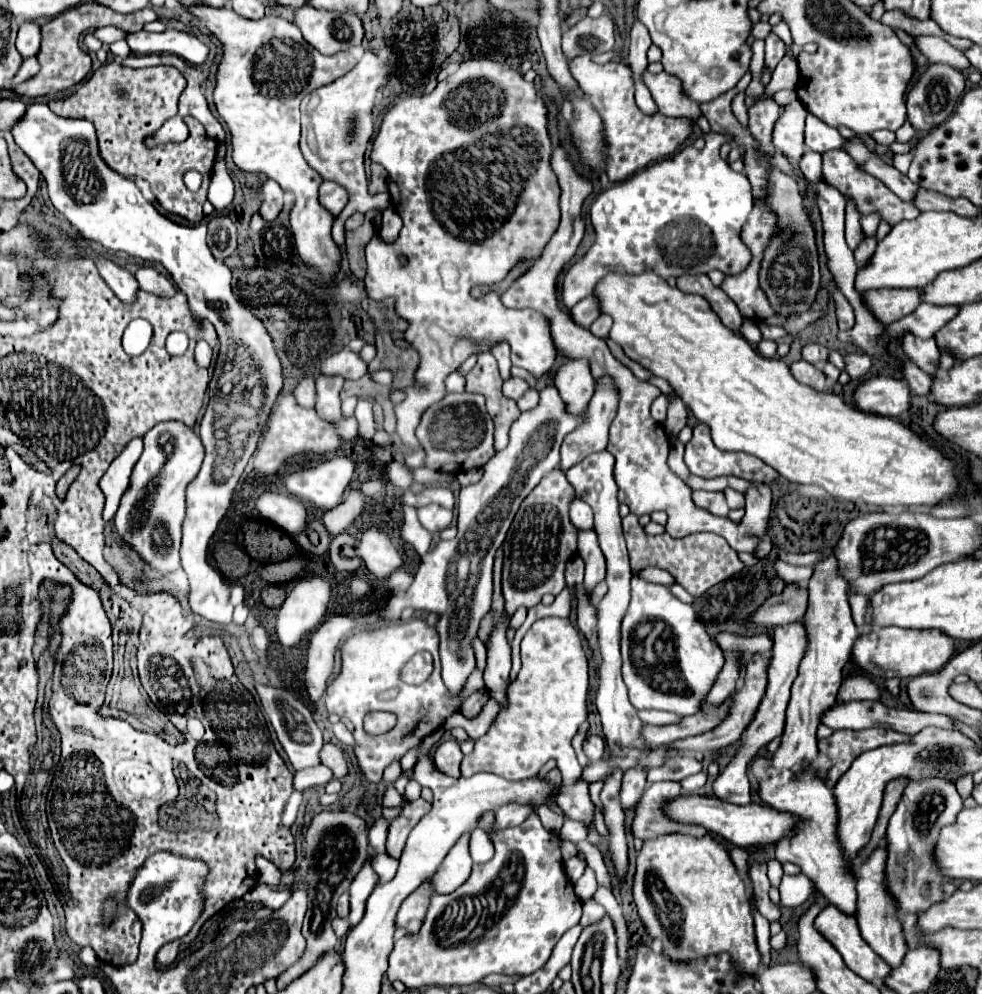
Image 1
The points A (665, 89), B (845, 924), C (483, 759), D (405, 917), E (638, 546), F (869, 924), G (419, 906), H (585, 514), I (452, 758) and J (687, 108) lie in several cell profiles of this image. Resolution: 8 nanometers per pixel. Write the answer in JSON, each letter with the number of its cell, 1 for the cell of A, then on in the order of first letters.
{"A":1,"B":2,"C":3,"D":4,"E":5,"F":6,"G":4,"H":7,"I":8,"J":1}

